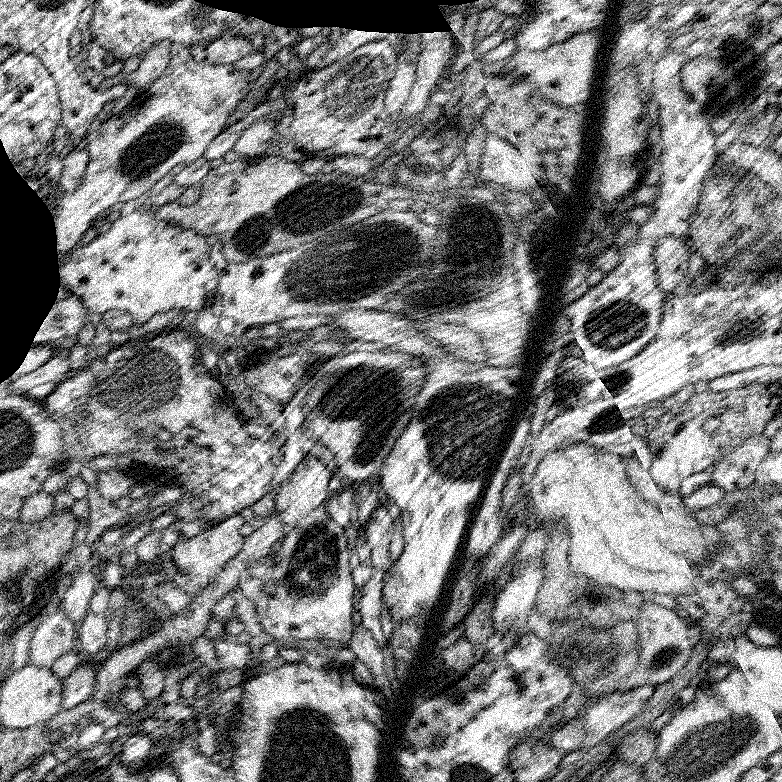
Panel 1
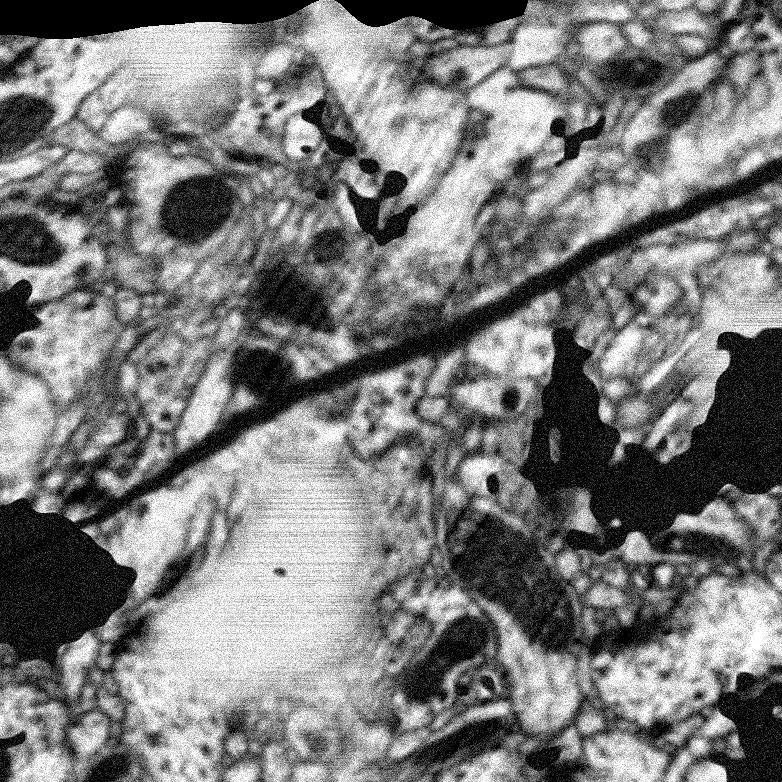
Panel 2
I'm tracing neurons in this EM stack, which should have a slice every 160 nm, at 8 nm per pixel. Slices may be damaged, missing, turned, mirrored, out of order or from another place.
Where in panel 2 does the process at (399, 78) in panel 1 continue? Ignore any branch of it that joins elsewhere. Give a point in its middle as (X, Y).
(279, 59)

